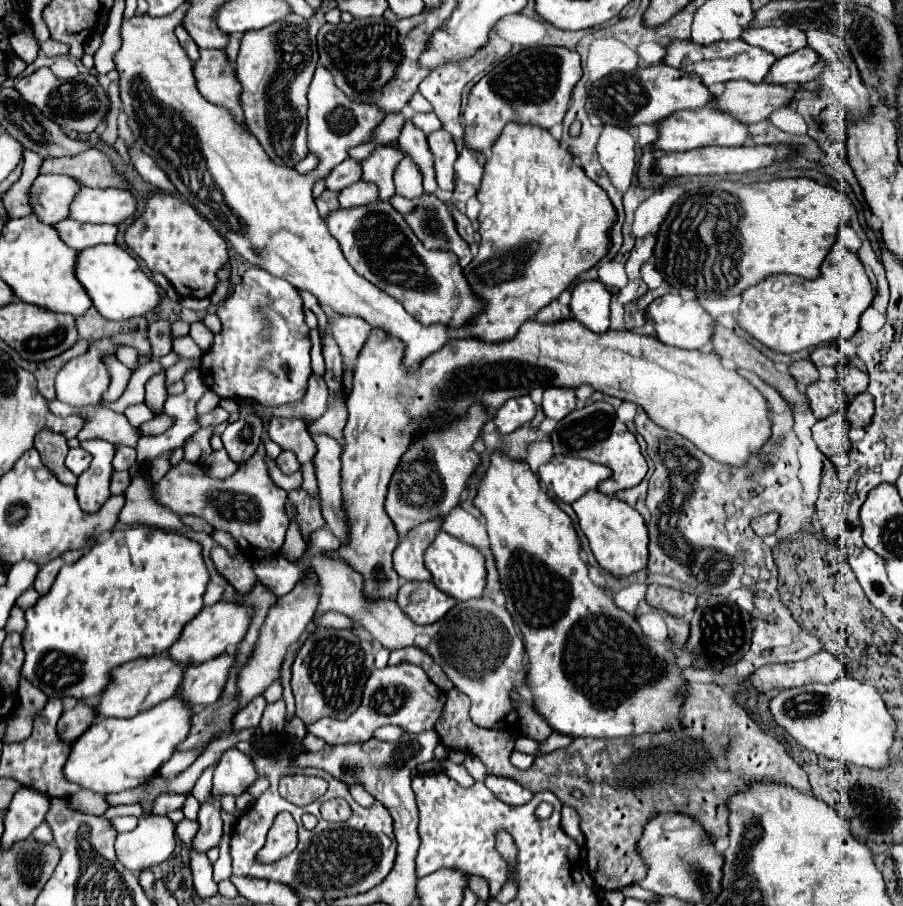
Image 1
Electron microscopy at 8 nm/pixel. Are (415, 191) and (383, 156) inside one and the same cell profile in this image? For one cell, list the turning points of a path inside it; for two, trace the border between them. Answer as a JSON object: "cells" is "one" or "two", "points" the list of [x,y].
{"cells":"two","points":[[396,194],[394,173],[396,172],[396,167],[398,167],[400,161],[402,161],[402,159],[405,159],[405,156]]}

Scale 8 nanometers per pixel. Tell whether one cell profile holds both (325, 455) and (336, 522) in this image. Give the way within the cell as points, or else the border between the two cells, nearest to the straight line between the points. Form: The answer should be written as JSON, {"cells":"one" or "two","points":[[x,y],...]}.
{"cells":"one","points":[[332,519]]}

